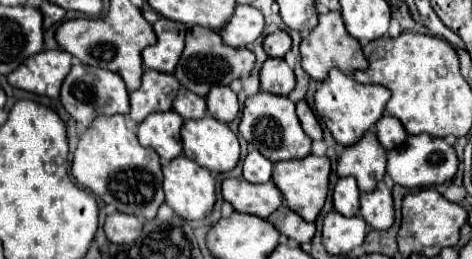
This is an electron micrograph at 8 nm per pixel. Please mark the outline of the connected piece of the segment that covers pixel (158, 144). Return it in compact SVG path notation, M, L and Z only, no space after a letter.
M164 111L164 113L152 113L152 117L146 117L138 127L138 139L142 145L152 147L162 161L172 161L182 153L182 141L180 141L180 129L184 125L184 119L176 111Z

